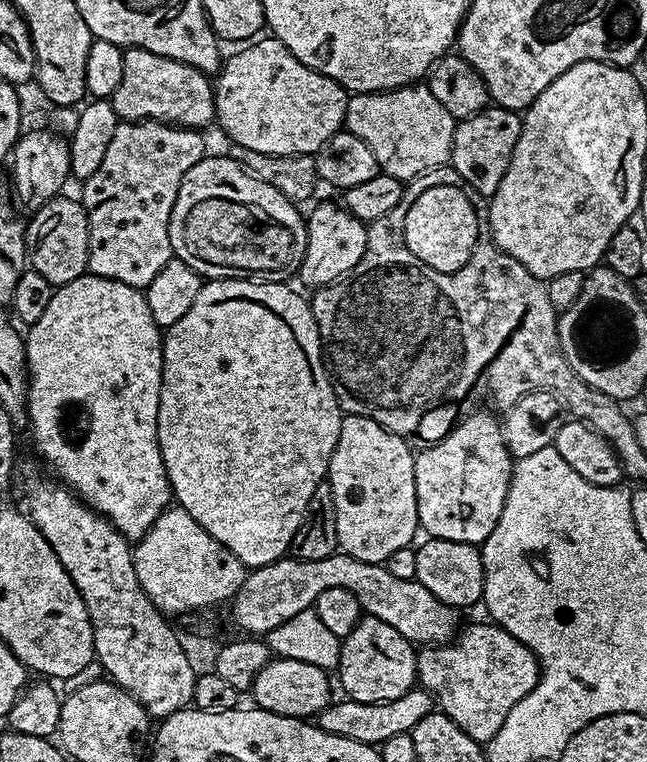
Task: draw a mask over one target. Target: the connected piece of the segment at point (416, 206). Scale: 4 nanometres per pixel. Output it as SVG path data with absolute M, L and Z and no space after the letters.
M434 186L424 188L422 194L408 204L403 238L407 249L424 265L439 273L456 273L475 255L480 228L482 230L480 217L462 186Z

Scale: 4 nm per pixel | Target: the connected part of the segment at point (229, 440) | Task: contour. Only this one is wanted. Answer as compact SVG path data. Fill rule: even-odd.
M208 280L201 283L198 298L190 305L190 310L174 322L162 336L164 341L164 365L162 366L162 390L158 406L158 446L162 450L162 462L166 466L168 481L172 487L175 503L206 530L234 558L244 563L245 568L261 568L275 560L285 559L291 549L294 534L298 534L298 526L302 526L306 510L310 506L310 498L314 498L314 490L325 483L328 475L328 463L334 454L334 446L338 446L340 421L342 413L340 403L332 389L332 381L328 378L328 370L324 366L324 357L320 346L320 335L312 317L312 306L284 282L257 282L255 280Z

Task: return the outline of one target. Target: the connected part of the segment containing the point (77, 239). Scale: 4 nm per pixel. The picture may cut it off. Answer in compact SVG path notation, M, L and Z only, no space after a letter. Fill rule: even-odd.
M67 194L55 196L31 213L24 230L26 264L31 271L42 274L53 286L69 284L74 278L88 272L90 254L90 226L86 210L79 199L71 200Z

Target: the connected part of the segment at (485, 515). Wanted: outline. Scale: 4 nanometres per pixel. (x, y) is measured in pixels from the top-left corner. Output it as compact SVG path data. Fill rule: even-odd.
M476 412L466 417L449 436L442 437L437 444L417 451L415 457L414 486L420 528L428 531L429 537L438 540L483 545L484 540L490 538L490 530L498 526L498 518L502 514L502 506L512 481L514 461L504 441L501 421L497 417L495 420L488 412Z

